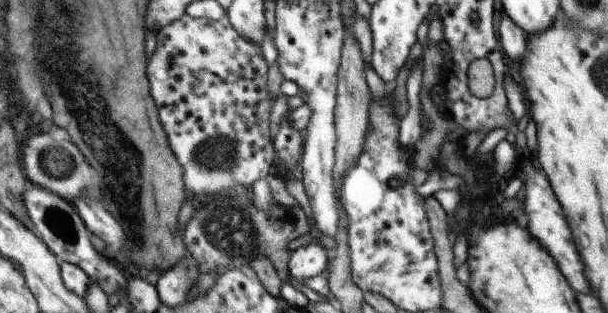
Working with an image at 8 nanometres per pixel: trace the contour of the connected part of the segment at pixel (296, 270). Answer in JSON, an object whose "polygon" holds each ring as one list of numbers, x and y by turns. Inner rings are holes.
{"polygon":[[310,243,296,248,289,256,289,271,291,278,301,283,304,279,321,275,325,269,325,251,318,243]]}

